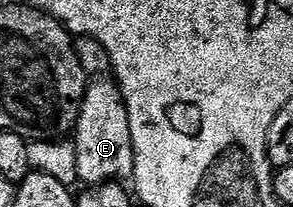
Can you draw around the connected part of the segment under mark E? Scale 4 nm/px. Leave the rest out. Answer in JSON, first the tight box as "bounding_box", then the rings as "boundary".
{"bounding_box":[73,79,135,186],"boundary":[[[95,79],[83,92],[79,118],[73,130],[78,180],[84,186],[118,182],[119,177],[130,178],[135,172],[135,156],[129,131],[129,115],[123,102],[123,92],[111,79]]]}

